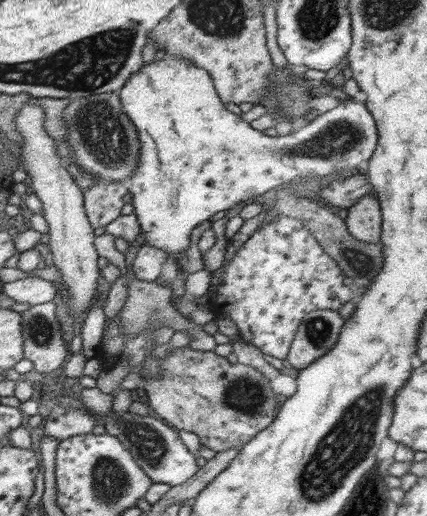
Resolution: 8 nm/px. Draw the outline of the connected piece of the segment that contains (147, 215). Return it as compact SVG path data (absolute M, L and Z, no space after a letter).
M157 54L150 64L128 81L120 93L127 115L139 129L141 142L138 168L129 179L134 214L140 230L146 238L143 244L154 245L168 251L171 261L187 261L187 249L191 247L191 235L195 227L215 213L231 209L243 201L250 203L251 197L263 195L277 189L283 183L301 177L329 177L339 175L344 170L357 170L366 167L378 148L379 132L374 115L366 102L353 101L352 98L340 101L332 110L318 115L312 122L298 125L287 135L265 135L253 129L231 113L219 96L211 74L197 67L180 55Z

